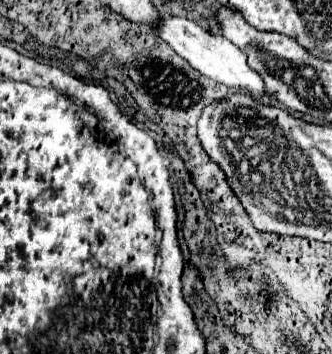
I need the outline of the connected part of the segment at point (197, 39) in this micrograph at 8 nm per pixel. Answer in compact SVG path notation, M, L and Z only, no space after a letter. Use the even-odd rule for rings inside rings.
M171 16L171 18L161 18L161 22L157 24L157 36L161 36L181 58L185 58L189 62L189 66L193 70L197 70L199 74L215 80L217 84L223 84L227 88L241 88L247 90L249 94L253 94L255 98L259 96L267 96L265 92L265 84L261 80L261 76L251 70L247 66L247 58L245 54L233 46L229 40L213 36L211 32L203 30L201 26L197 26L193 20L187 18L179 18L179 16Z

